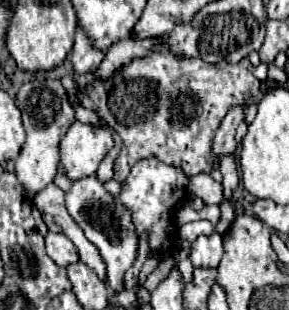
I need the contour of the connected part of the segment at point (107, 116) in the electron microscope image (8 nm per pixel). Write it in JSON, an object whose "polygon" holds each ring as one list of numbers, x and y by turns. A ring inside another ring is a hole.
{"polygon":[[165,39,153,45,153,51,145,57,137,57,131,63,117,69,109,79,97,79,95,73,75,73,75,83,83,89,83,103,91,107,97,115,105,119,109,127,113,127,121,137,121,151,115,159,115,181,125,181,129,169,147,157,157,157,159,161,179,167,185,177,193,177,199,173,209,173,217,167,217,161,211,159,211,141,221,125,225,113,233,105,243,105,251,95,259,95,259,79,253,75,253,65,245,57,237,65,229,61,221,61,221,65,211,65,193,57,177,57,171,53]]}

